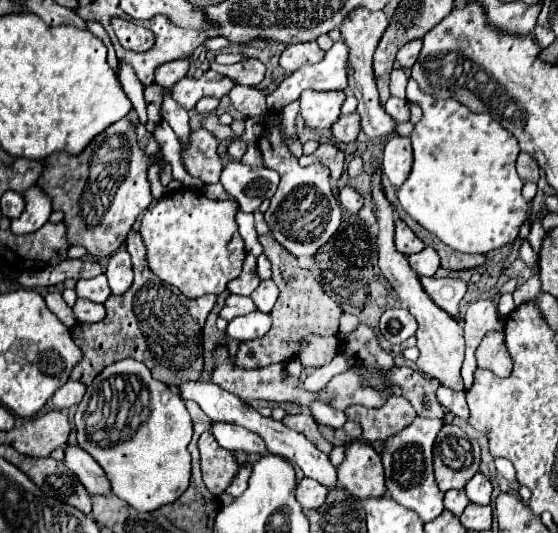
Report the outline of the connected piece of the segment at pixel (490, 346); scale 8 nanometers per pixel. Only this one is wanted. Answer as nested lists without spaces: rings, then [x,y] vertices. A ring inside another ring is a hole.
[[[490,331],[482,339],[482,343],[476,349],[476,363],[480,369],[488,369],[498,377],[508,377],[512,373],[512,367],[508,367],[512,361],[506,345],[504,345],[504,333]]]

